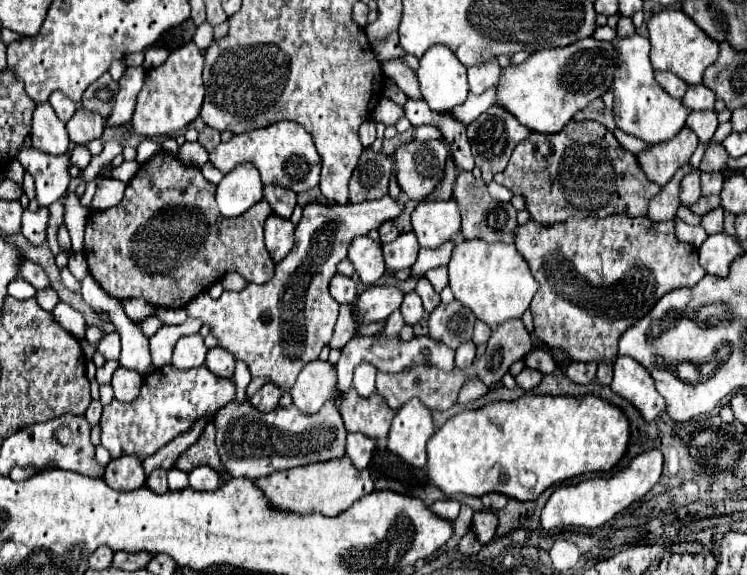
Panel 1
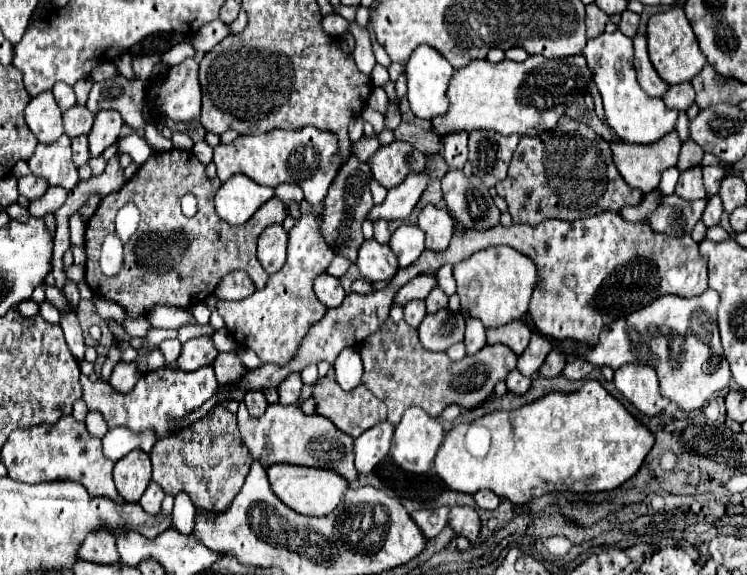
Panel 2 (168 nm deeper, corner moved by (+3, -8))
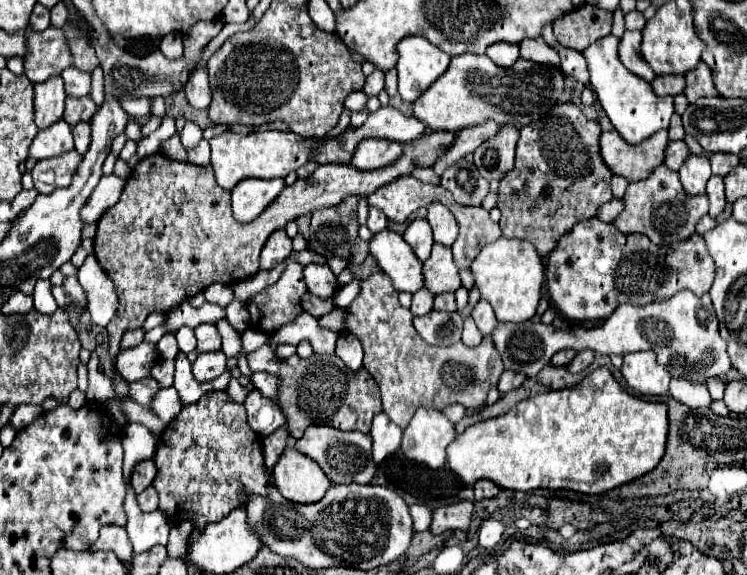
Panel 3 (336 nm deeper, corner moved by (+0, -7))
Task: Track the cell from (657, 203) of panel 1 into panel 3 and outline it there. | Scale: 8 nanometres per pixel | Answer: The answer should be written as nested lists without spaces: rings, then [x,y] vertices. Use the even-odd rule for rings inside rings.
[[[609,200],[609,202],[605,202],[599,210],[597,210],[597,218],[599,220],[603,220],[603,222],[611,222],[619,212],[621,212],[621,208],[623,208],[623,204],[621,204],[621,200]]]

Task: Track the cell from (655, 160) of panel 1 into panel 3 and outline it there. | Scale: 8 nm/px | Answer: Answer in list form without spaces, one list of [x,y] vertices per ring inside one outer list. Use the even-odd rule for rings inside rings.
[[[611,130],[601,132],[599,154],[613,174],[625,176],[629,182],[639,182],[645,180],[653,168],[663,164],[667,142],[667,130],[659,130],[659,134],[653,134],[637,146],[627,144],[615,130]]]

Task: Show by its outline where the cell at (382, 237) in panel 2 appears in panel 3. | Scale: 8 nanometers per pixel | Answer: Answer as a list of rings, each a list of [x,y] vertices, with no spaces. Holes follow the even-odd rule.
[[[371,206],[371,208],[369,208],[367,226],[369,226],[369,230],[371,230],[371,232],[381,232],[381,230],[385,230],[385,228],[387,228],[387,216],[385,216],[379,208]]]

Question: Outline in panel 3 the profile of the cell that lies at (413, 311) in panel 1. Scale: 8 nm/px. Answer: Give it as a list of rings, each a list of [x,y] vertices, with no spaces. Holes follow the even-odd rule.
[[[421,288],[419,292],[413,294],[411,312],[413,312],[415,316],[425,316],[425,314],[429,314],[429,312],[433,310],[433,298],[435,298],[435,296],[433,296],[429,290]]]

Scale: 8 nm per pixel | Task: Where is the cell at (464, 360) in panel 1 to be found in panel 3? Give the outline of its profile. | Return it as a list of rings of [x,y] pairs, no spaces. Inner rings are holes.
[[[483,298],[475,304],[471,316],[475,318],[475,322],[477,322],[479,330],[483,332],[483,336],[489,336],[491,330],[495,328],[495,324],[497,324],[497,318],[495,318],[495,314],[491,310],[491,304],[487,300],[483,300]]]

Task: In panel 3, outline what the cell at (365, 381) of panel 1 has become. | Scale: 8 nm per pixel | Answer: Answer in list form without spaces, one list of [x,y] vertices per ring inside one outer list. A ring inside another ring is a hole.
[[[349,332],[341,334],[337,340],[337,356],[347,364],[347,368],[359,370],[361,360],[363,360],[363,346],[361,346],[359,338],[355,338]]]

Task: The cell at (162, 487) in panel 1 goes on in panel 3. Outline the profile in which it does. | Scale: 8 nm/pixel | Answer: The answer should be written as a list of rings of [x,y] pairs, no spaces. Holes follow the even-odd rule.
[[[149,486],[147,490],[143,490],[137,496],[137,502],[139,502],[141,512],[155,512],[157,510],[157,492],[155,492],[155,488]]]

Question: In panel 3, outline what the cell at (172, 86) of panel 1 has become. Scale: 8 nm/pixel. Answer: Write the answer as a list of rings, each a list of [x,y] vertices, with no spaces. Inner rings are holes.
[[[197,68],[189,82],[185,84],[185,94],[187,94],[187,100],[193,108],[209,108],[211,104],[211,88],[209,88],[209,78],[207,78],[207,70],[205,68]]]

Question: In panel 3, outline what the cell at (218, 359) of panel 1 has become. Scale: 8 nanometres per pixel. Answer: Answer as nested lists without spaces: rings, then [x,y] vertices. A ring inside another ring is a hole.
[[[263,344],[255,352],[251,352],[247,360],[253,372],[265,370],[279,378],[277,404],[285,414],[287,432],[295,440],[303,436],[303,430],[311,424],[317,426],[327,424],[337,430],[359,430],[367,434],[371,430],[373,416],[383,412],[381,392],[377,382],[371,378],[371,374],[365,368],[359,368],[357,372],[347,370],[347,366],[343,366],[337,354],[333,356],[313,354],[311,358],[299,358],[295,354],[291,358],[281,360],[277,358],[273,346]]]

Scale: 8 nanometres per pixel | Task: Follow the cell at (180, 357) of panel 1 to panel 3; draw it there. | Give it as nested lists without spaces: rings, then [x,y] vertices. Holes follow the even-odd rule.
[[[199,324],[195,328],[195,334],[197,334],[197,350],[193,354],[189,354],[189,362],[195,362],[195,358],[199,354],[205,354],[205,352],[217,352],[221,350],[221,336],[217,332],[217,326],[215,324]]]

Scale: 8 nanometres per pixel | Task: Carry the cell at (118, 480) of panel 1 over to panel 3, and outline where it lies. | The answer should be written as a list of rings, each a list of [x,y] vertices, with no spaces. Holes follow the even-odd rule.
[[[143,460],[135,466],[133,470],[133,476],[131,476],[131,484],[133,484],[133,490],[135,494],[141,494],[155,478],[157,474],[157,468],[155,468],[155,462],[153,460]]]

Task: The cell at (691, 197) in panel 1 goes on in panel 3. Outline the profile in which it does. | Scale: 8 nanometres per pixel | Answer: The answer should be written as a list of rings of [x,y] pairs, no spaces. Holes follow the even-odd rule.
[[[691,154],[687,158],[687,162],[683,164],[683,168],[679,168],[679,178],[681,178],[681,184],[683,184],[687,194],[691,194],[691,196],[703,194],[705,192],[705,184],[711,178],[709,158]]]

